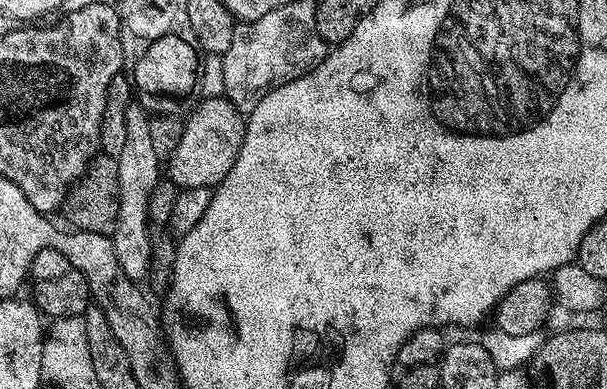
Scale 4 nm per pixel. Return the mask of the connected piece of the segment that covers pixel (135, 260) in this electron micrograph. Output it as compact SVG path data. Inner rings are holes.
M133 101L126 109L126 145L122 145L122 153L115 156L118 165L118 217L116 227L110 236L114 245L114 257L118 257L118 265L122 265L122 273L137 281L147 280L150 269L150 249L152 238L148 235L148 202L154 185L162 178L162 161L154 153L154 145L150 142L150 125L152 119L144 112L139 101Z

